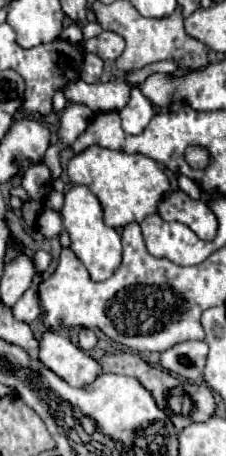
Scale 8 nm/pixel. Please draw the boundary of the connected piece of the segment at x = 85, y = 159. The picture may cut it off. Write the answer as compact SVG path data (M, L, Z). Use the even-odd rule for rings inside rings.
M89 146L87 150L71 158L67 168L69 168L69 178L73 184L85 184L99 198L103 212L105 212L105 224L111 228L121 228L129 222L141 222L145 216L155 214L157 202L163 198L163 194L169 192L169 180L165 172L157 166L155 160L143 154L125 154L125 152L115 152L115 150L101 148L101 146Z

